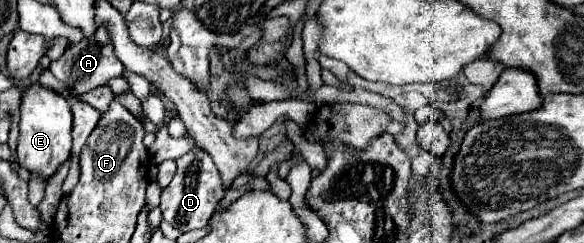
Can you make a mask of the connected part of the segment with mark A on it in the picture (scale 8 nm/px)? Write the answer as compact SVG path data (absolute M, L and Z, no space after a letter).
M98 27L94 37L82 39L80 43L70 47L60 59L52 61L50 71L54 73L56 79L66 83L66 87L74 95L82 95L82 93L90 91L92 87L106 85L106 81L112 79L112 77L120 77L124 73L124 67L122 67L120 59L116 59L116 55L114 55L114 47L112 47L112 39L108 35L108 29L106 27Z

